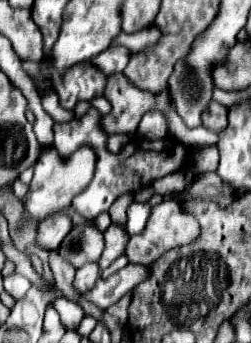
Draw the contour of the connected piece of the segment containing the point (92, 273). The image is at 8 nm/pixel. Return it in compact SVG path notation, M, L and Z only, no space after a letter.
M90 263L90 265L84 265L82 269L76 271L76 277L74 277L74 289L78 293L86 293L94 287L96 279L100 277L100 269L98 269L98 263Z

